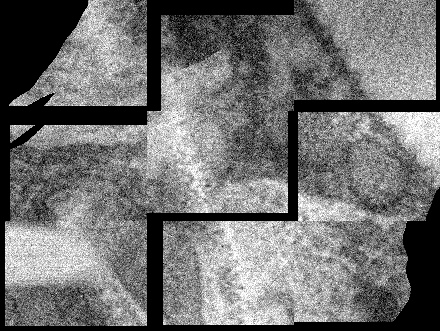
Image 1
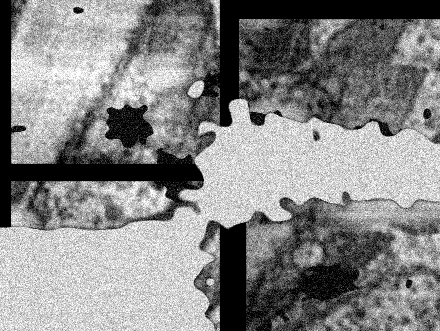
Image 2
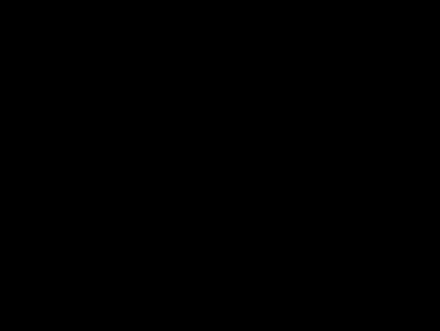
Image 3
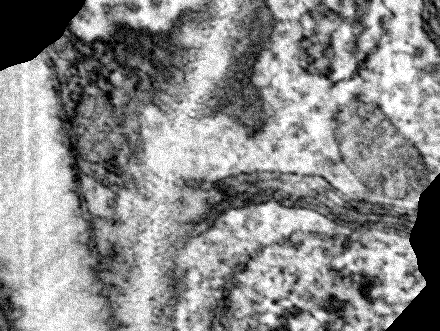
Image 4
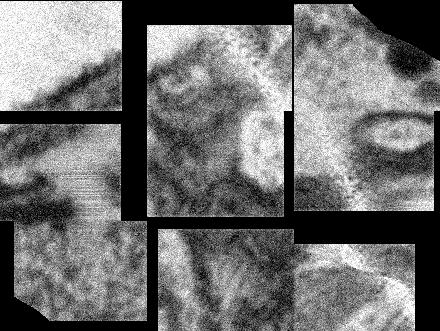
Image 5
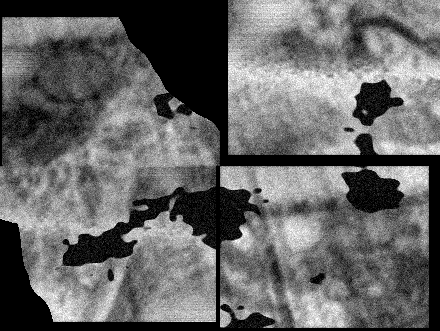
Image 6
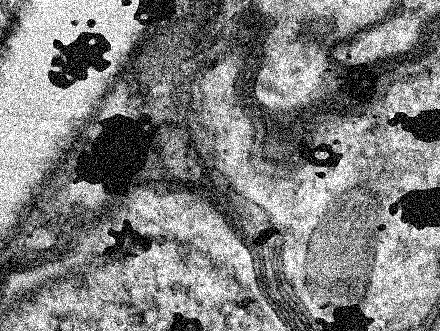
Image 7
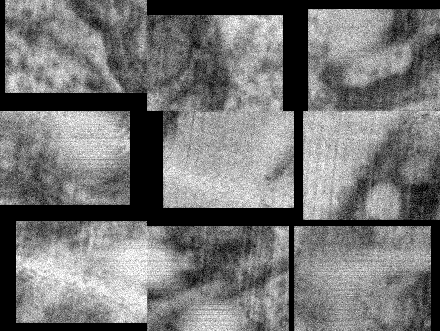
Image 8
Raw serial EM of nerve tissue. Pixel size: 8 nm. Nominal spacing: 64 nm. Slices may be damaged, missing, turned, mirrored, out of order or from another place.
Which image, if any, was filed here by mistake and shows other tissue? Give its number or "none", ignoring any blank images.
none

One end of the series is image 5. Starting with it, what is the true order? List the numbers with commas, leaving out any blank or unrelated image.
5, 1, 2, 6, 8, 7, 4

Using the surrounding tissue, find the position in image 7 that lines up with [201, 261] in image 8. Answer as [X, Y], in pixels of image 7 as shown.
[65, 236]

